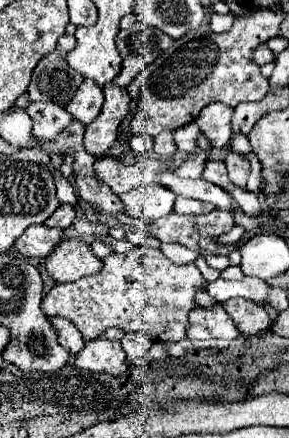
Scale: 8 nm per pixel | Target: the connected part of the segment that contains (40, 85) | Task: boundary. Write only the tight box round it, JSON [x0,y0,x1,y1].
[29,34,83,104]

